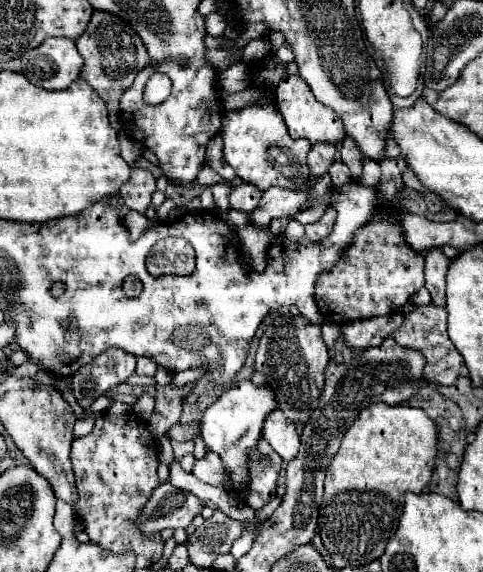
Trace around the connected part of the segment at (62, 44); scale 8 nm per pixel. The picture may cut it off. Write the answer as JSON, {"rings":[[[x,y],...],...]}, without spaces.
{"rings":[[[48,38],[22,58],[22,74],[46,90],[68,88],[82,70],[82,56],[74,40]]]}

